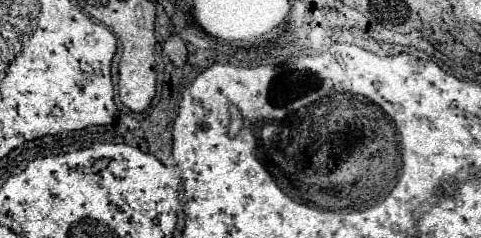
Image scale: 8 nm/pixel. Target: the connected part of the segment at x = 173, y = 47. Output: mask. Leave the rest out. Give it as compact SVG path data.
M171 36L171 38L165 42L163 50L167 52L167 56L169 56L177 66L185 64L185 60L187 60L187 48L185 48L185 44L183 44L183 40L181 40L179 36Z

